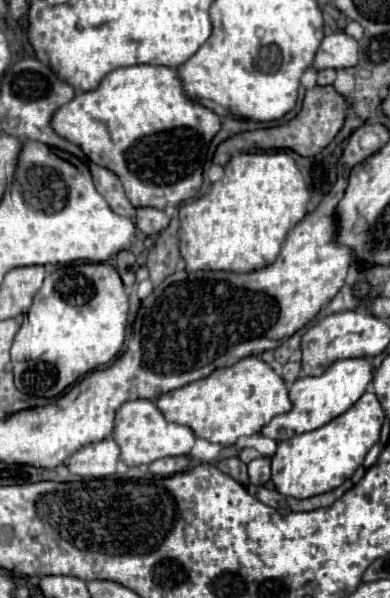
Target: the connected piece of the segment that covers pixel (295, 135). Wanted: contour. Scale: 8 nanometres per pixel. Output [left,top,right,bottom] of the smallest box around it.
[213,85,347,165]

